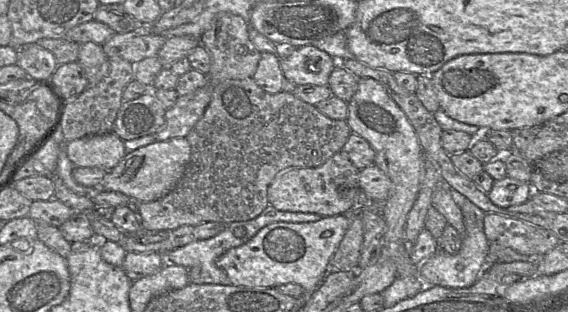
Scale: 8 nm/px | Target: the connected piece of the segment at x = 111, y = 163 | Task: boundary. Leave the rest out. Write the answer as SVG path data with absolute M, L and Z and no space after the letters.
M114 132L69 141L66 153L75 167L97 167L109 171L127 154L124 141Z

